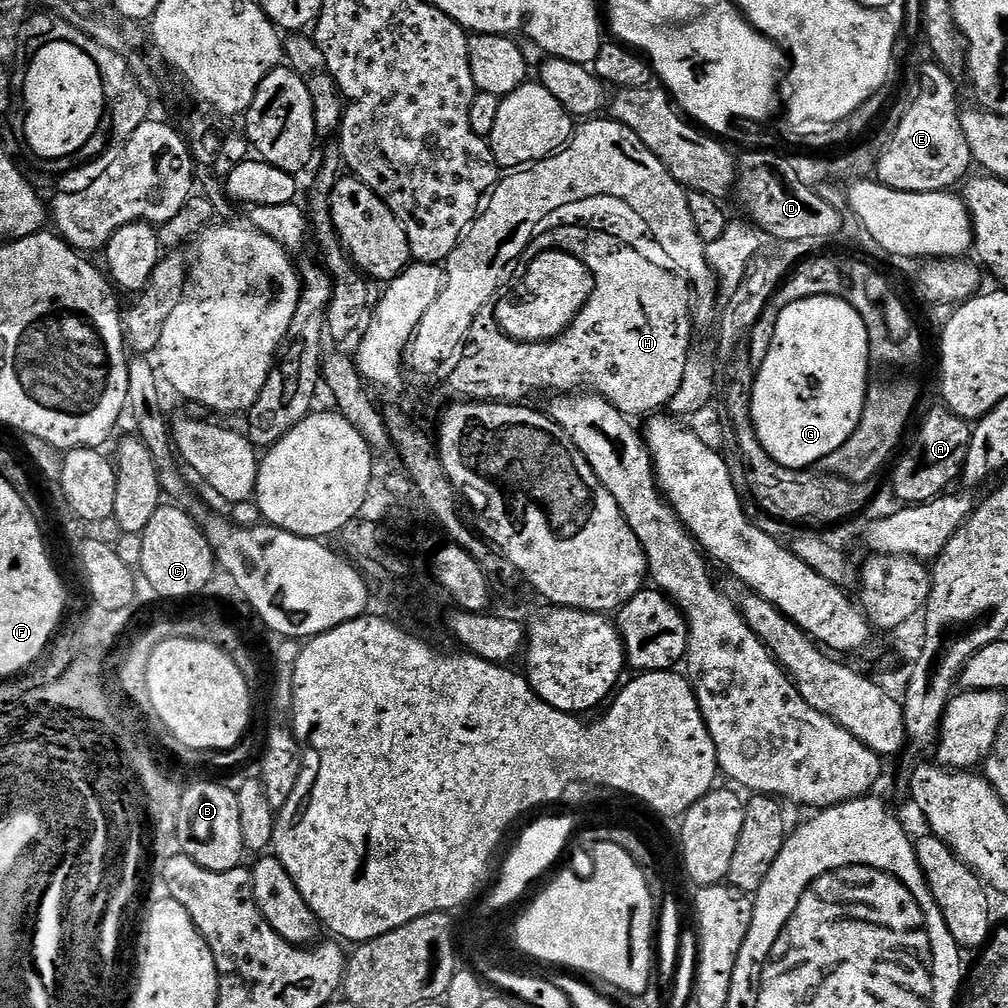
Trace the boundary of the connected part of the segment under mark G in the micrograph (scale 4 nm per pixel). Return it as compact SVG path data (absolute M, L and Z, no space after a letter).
M819 296L818 298L795 300L792 305L786 306L780 313L779 327L774 332L774 338L770 344L766 360L762 362L760 368L756 369L752 398L753 424L766 453L770 454L775 462L784 467L808 470L813 467L811 464L819 465L830 454L834 454L834 450L838 450L838 446L842 446L846 442L846 438L850 438L850 434L854 434L854 430L862 418L862 410L868 397L868 385L870 383L870 375L868 376L868 364L870 365L868 333L870 328L862 315L861 309L857 305L856 309L854 305L847 304L846 301L847 299L839 296Z

